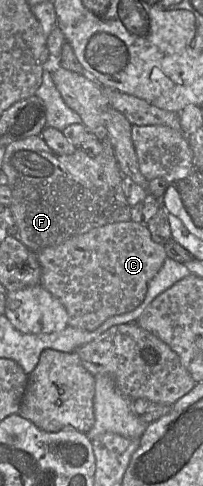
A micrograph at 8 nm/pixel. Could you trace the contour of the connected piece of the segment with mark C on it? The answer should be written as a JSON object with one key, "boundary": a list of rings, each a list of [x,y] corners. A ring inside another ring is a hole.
{"boundary":[[[117,222],[94,228],[82,235],[46,247],[37,254],[41,266],[40,286],[58,298],[68,314],[68,325],[87,331],[97,329],[108,318],[135,310],[145,299],[149,282],[167,259],[164,245],[154,242],[147,225]]]}

